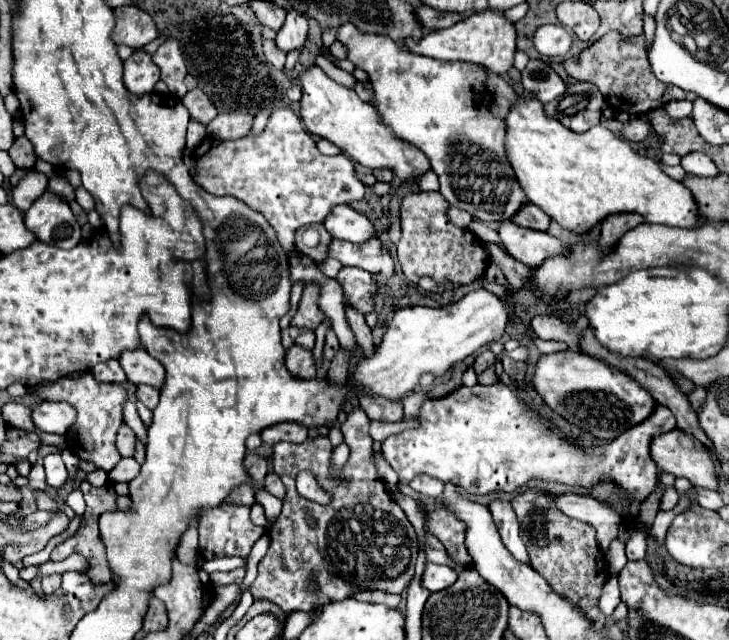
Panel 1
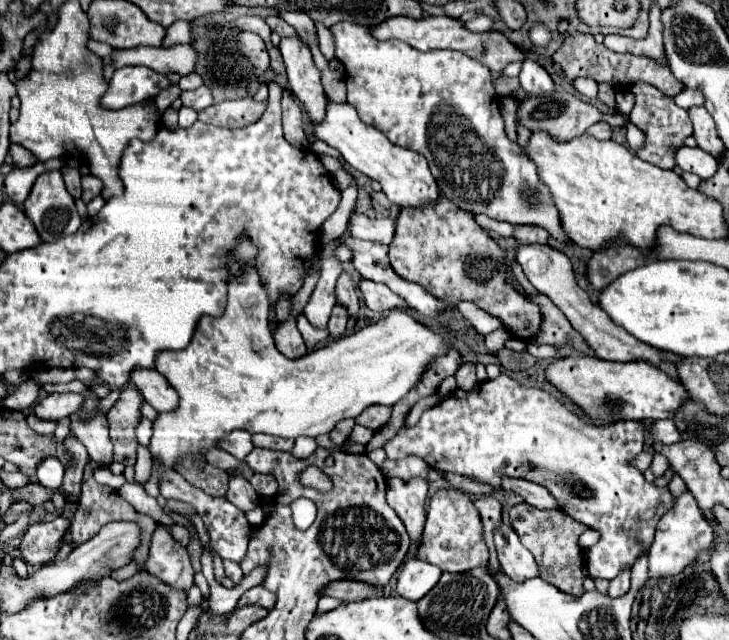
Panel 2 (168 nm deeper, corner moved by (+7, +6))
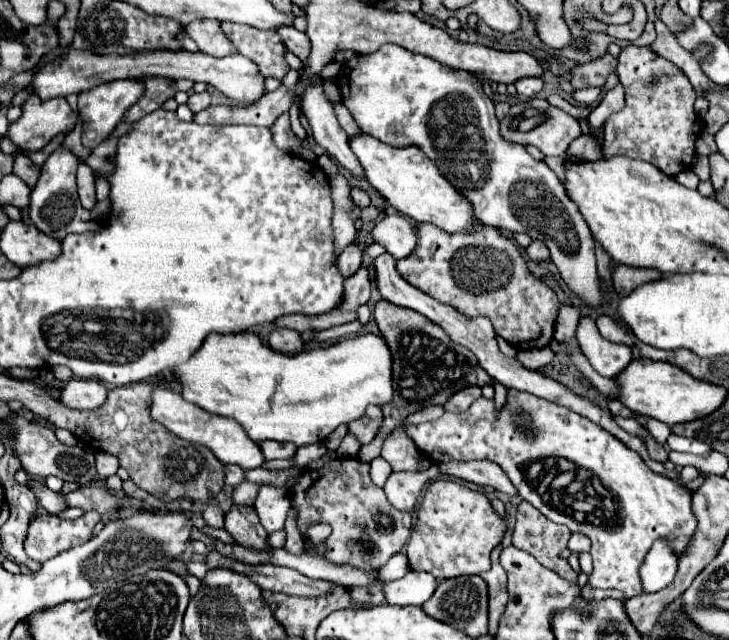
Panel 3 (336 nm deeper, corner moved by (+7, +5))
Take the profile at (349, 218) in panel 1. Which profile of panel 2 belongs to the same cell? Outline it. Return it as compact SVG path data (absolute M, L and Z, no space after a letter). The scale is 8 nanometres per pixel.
M352 213L350 215L350 231L352 231L352 237L356 237L356 239L378 241L378 243L390 245L394 239L394 233L396 233L396 221L390 217L370 219L362 213Z

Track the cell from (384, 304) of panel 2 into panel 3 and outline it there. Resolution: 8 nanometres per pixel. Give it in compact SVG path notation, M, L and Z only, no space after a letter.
M378 300L374 304L374 318L378 322L380 334L386 338L394 356L394 376L392 376L394 400L388 406L382 406L384 422L376 438L360 448L358 460L362 462L372 462L376 456L380 456L382 444L388 438L388 434L404 426L410 414L434 404L444 404L454 392L470 384L484 386L492 382L492 378L478 366L476 356L468 348L450 342L446 332L428 318L424 318L422 314L408 310L404 306L392 306L392 302L386 300Z

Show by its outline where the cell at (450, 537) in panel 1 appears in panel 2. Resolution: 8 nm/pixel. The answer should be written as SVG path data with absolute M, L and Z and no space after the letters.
M458 489L436 491L426 509L426 525L416 549L416 559L432 563L442 571L460 573L488 565L488 557L488 547L482 537L482 521L478 509L474 507L474 499Z

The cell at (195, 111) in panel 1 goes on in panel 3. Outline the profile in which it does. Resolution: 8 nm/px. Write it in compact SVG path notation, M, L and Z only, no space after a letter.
M202 92L202 94L192 94L188 98L188 108L194 110L194 112L200 112L204 108L210 106L210 94L208 92Z

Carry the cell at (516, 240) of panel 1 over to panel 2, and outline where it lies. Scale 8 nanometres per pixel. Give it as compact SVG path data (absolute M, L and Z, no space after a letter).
M518 245L518 263L524 269L524 275L528 277L528 281L538 291L542 291L546 297L550 297L554 301L554 305L568 317L572 327L584 337L588 347L594 351L594 357L604 359L604 361L648 361L654 365L660 365L662 359L668 359L670 363L680 361L680 357L674 353L664 353L660 349L644 345L642 341L632 337L628 331L624 331L620 325L616 325L600 309L600 305L594 305L590 301L590 297L586 295L586 291L582 291L578 287L574 273L572 273L572 263L564 253L560 253L548 245L534 245L534 247Z

